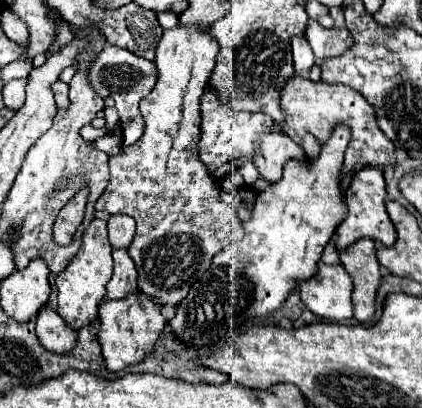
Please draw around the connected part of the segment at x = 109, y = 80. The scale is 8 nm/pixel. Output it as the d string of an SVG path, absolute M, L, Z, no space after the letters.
M106 44L104 50L98 54L98 60L94 60L94 64L90 64L90 82L92 82L94 90L102 98L112 96L116 100L116 108L120 114L120 128L122 128L126 146L134 144L144 132L144 120L142 120L138 104L154 88L156 80L158 80L158 68L154 62L142 60L142 58L134 56L132 52L114 48L110 44Z

